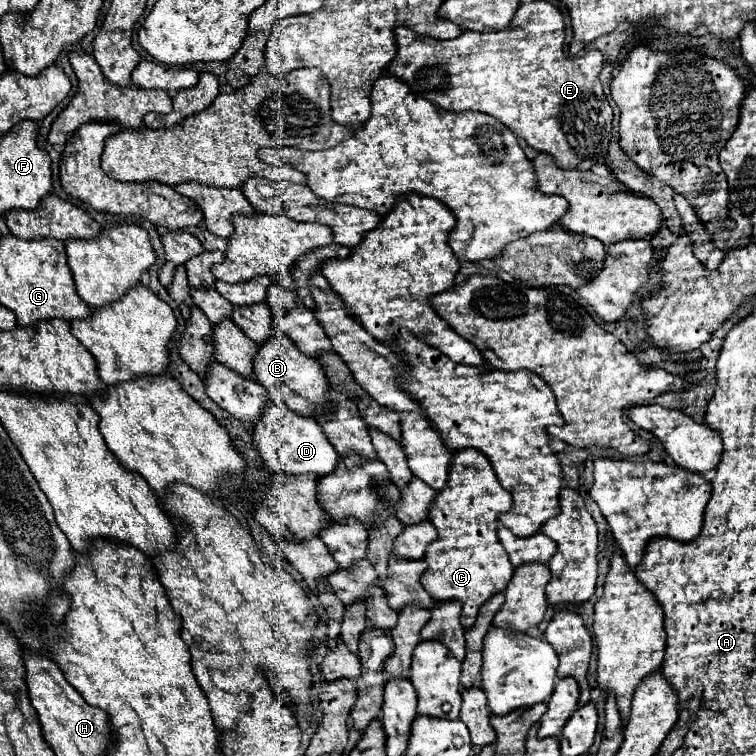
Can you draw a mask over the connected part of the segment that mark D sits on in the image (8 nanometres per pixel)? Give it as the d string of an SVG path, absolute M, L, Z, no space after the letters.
M269 402L267 408L263 408L263 414L259 416L257 424L253 426L251 438L265 466L271 468L273 472L287 472L287 474L313 472L317 476L325 476L327 472L333 472L335 464L339 462L339 456L335 448L331 448L327 436L323 436L319 422L289 410L285 404Z

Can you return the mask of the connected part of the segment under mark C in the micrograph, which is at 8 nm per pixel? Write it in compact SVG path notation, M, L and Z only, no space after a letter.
M471 448L453 452L447 488L443 488L443 492L439 492L435 496L435 500L429 508L429 522L437 530L437 540L433 544L429 544L425 550L425 562L429 566L423 572L421 584L433 596L435 602L443 602L443 600L453 598L453 600L459 600L463 604L463 612L461 612L463 628L473 626L481 604L485 600L489 600L491 596L503 592L513 576L513 566L509 562L509 556L503 550L501 542L495 540L497 538L497 518L499 518L499 514L507 512L509 508L511 508L511 492L501 488L487 456L483 456L481 452L475 452Z

